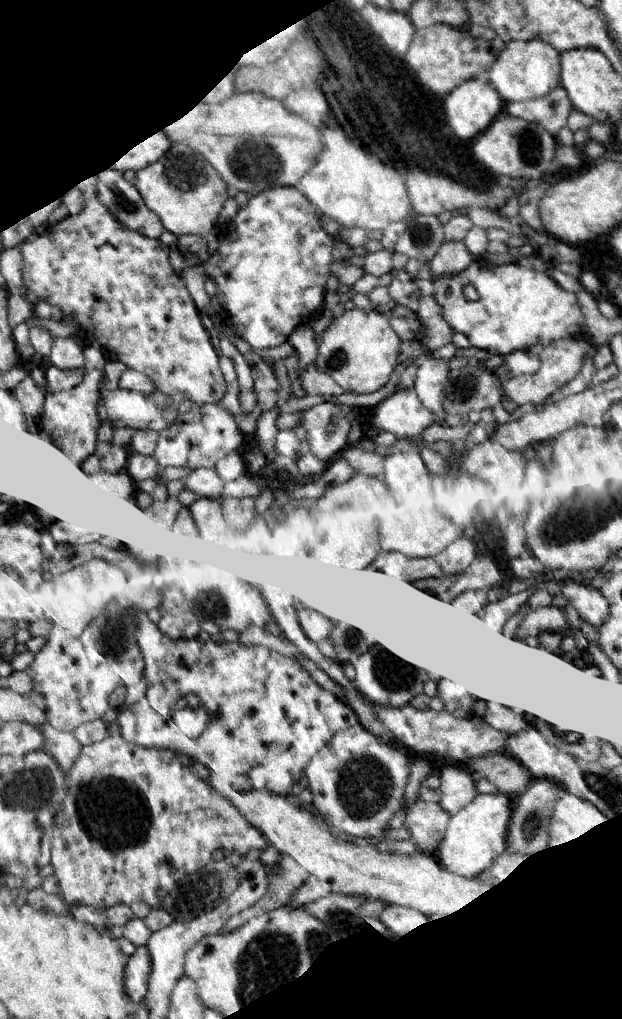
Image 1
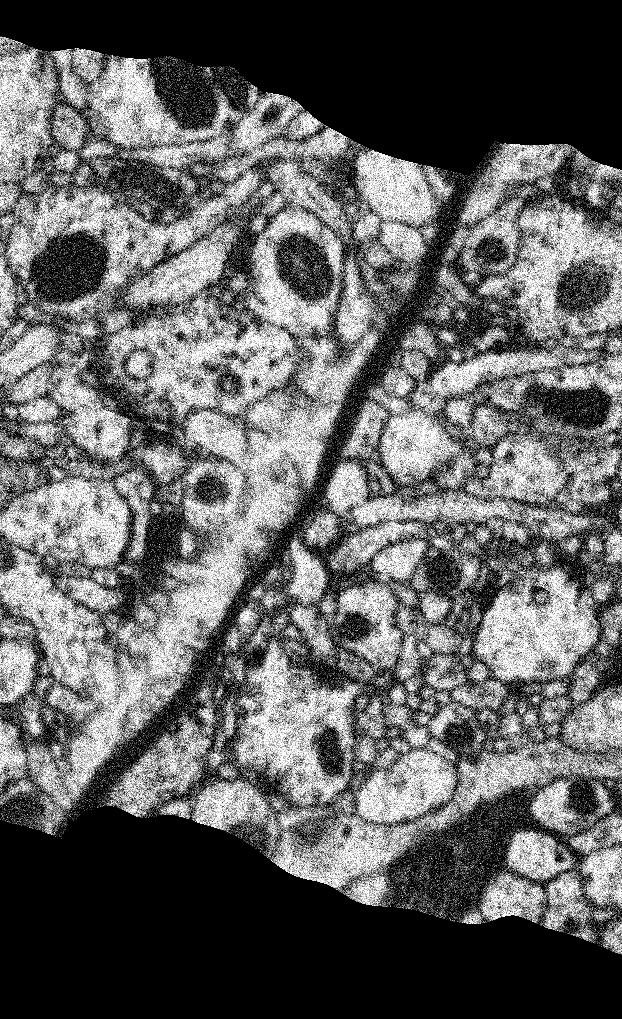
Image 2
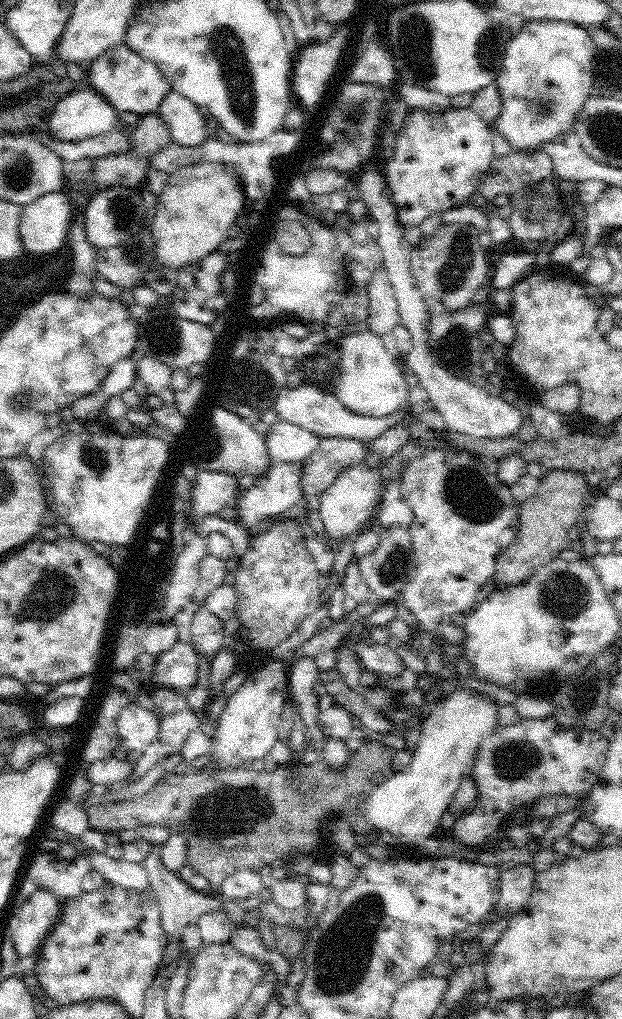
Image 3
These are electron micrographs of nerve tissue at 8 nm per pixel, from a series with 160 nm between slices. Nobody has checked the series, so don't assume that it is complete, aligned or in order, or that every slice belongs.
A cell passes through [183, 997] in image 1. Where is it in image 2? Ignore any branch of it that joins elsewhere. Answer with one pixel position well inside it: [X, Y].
[88, 57]

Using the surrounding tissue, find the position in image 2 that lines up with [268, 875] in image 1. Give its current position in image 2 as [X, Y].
[210, 181]

